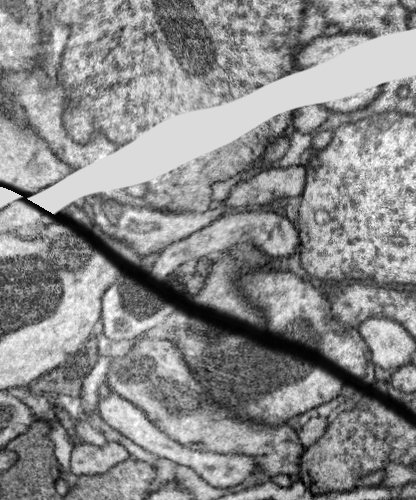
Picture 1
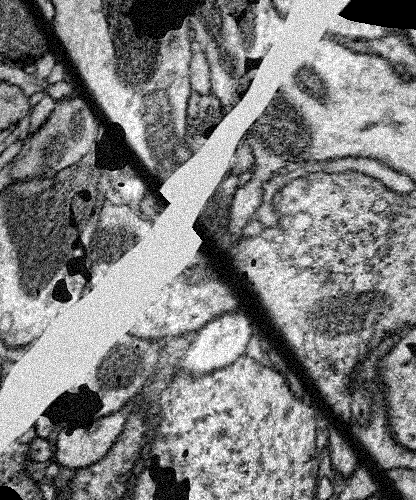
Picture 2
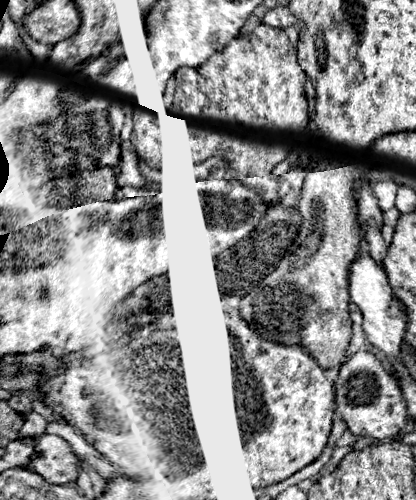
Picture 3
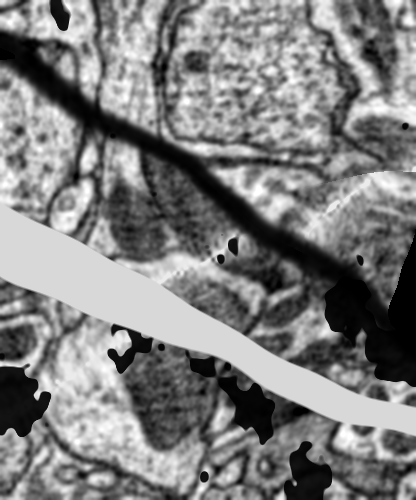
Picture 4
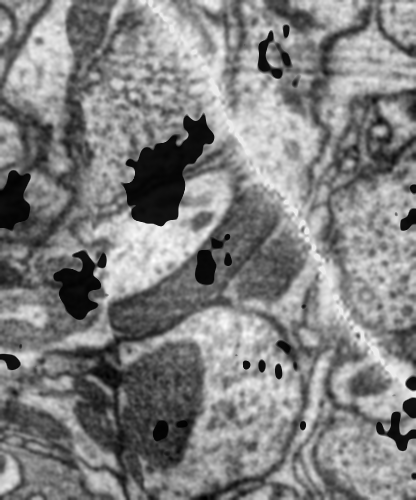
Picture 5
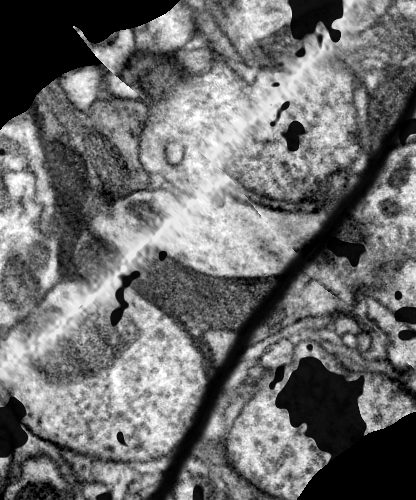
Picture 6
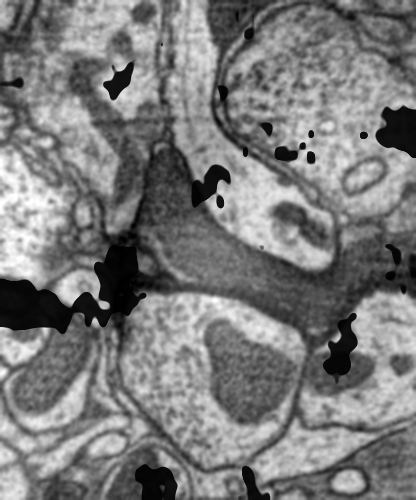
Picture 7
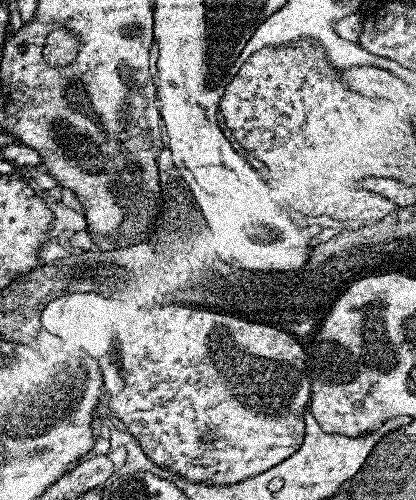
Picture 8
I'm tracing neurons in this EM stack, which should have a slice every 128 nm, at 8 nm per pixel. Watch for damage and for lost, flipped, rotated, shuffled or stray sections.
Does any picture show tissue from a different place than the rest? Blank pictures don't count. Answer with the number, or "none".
none

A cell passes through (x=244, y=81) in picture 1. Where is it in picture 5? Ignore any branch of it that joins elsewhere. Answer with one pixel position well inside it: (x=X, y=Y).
(x=165, y=73)

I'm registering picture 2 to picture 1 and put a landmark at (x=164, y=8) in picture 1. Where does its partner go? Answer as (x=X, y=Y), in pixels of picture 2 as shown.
(x=370, y=294)

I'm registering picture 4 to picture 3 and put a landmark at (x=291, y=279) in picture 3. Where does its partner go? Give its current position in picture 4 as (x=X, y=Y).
(x=143, y=210)

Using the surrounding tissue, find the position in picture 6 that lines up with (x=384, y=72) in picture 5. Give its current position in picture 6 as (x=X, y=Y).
(x=405, y=288)

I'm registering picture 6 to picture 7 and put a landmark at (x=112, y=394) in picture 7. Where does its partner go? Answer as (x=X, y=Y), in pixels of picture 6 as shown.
(x=147, y=469)

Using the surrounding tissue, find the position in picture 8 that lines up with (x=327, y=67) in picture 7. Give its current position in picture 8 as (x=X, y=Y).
(x=317, y=86)

